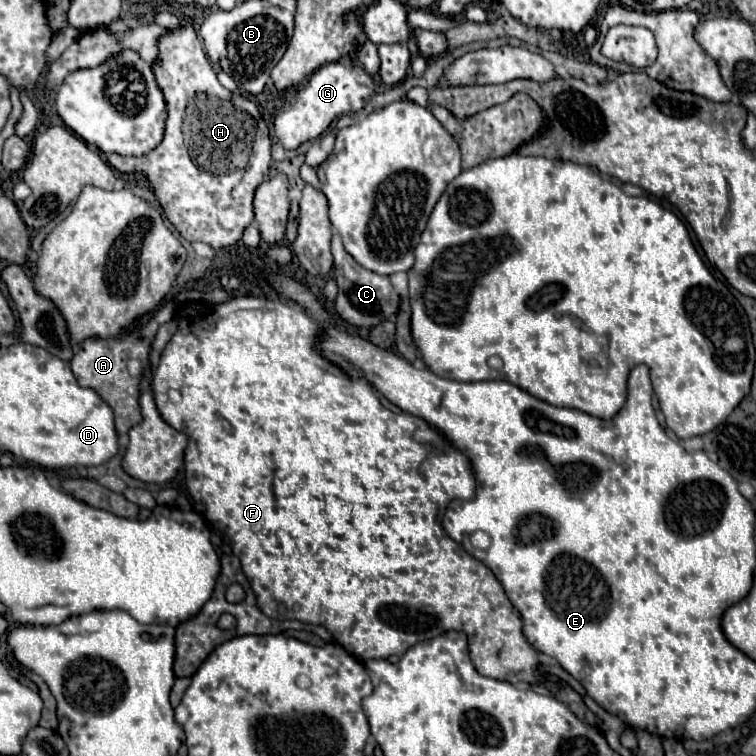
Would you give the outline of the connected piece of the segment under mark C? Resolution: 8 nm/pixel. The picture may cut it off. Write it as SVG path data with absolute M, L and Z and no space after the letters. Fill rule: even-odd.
M333 233L331 239L331 253L333 253L333 277L339 285L339 295L335 299L335 311L339 313L341 319L345 319L347 323L355 325L355 327L375 327L377 323L381 323L383 319L389 319L397 313L399 307L399 295L393 291L393 285L389 283L389 279L385 275L367 271L365 267L361 267L343 247L341 243L341 235Z

